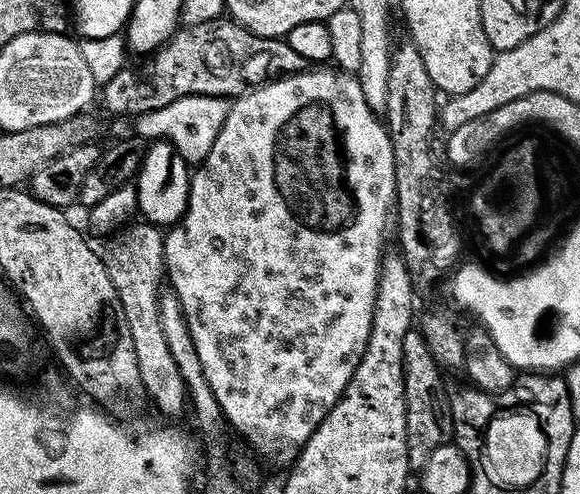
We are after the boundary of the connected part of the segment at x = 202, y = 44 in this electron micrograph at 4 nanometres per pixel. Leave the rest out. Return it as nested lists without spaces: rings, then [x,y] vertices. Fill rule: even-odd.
[[[220,17],[204,23],[180,26],[179,30],[154,52],[140,67],[124,65],[109,82],[102,84],[101,99],[111,115],[138,117],[146,111],[156,111],[181,97],[190,95],[212,95],[218,99],[246,95],[248,91],[263,86],[268,80],[283,79],[287,75],[300,75],[308,70],[309,61],[289,45],[286,38],[262,39],[260,35],[247,31],[240,23]]]

